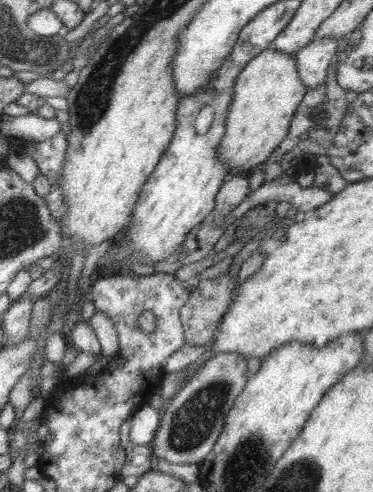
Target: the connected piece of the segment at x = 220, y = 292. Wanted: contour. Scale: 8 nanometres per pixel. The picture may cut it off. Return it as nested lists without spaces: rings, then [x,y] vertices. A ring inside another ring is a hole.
[[[229,269],[225,274],[211,278],[211,280],[200,280],[197,288],[191,289],[186,303],[179,309],[179,318],[182,326],[183,340],[189,346],[207,346],[211,342],[211,336],[218,330],[218,324],[223,313],[232,303],[231,291],[235,286],[236,276],[229,276]]]

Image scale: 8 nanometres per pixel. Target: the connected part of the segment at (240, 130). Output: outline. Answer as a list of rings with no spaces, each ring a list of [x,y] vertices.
[[[271,46],[243,66],[233,86],[231,104],[225,117],[225,133],[216,148],[216,160],[228,169],[229,175],[249,174],[259,169],[283,141],[291,117],[307,88],[299,80],[294,54],[275,50]]]

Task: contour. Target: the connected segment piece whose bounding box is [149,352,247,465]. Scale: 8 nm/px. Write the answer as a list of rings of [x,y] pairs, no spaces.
[[[217,352],[204,362],[161,411],[159,427],[149,444],[151,456],[169,464],[198,464],[211,452],[227,411],[247,382],[247,359],[235,352]]]

